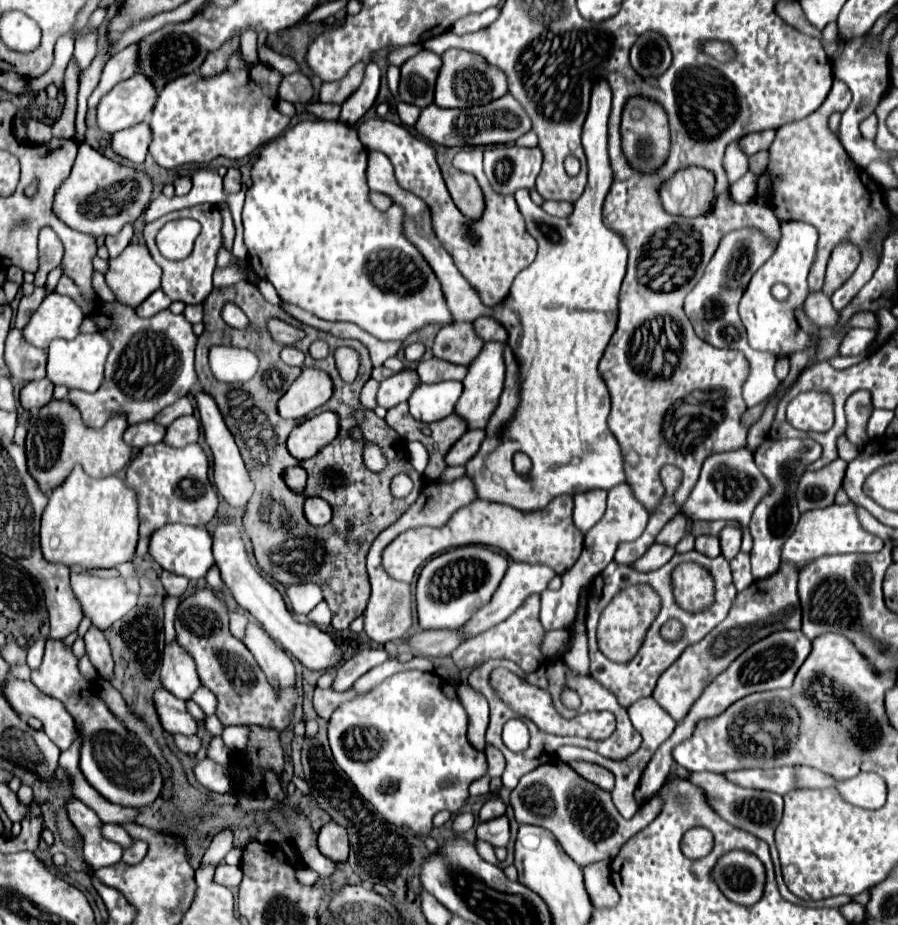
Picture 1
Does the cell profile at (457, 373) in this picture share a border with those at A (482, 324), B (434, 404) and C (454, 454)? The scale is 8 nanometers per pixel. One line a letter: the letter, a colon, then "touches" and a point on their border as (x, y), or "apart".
A: apart
B: touches (441, 381)
C: apart

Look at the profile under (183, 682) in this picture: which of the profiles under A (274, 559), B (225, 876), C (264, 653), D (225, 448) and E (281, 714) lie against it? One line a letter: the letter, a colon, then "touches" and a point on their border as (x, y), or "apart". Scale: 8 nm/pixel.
A: apart
B: apart
C: apart
D: apart
E: touches (192, 661)

